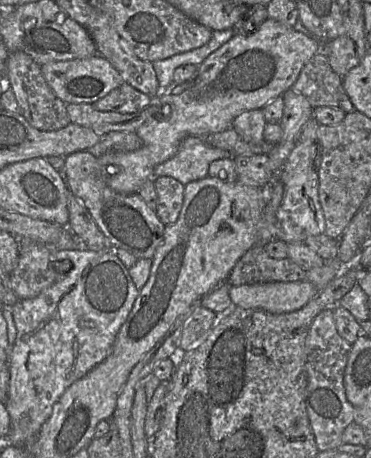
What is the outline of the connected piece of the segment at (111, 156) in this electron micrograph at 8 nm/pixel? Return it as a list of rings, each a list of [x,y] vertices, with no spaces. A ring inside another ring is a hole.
[[[267,18],[262,24],[255,29],[252,33],[240,35],[234,34],[233,37],[219,47],[216,51],[212,52],[197,68],[194,76],[182,83],[171,83],[168,87],[160,89],[157,96],[153,99],[153,104],[159,105],[161,111],[157,114],[157,117],[149,118],[144,124],[142,124],[135,133],[141,138],[143,145],[141,148],[135,151],[108,151],[107,153],[98,157],[98,163],[103,168],[103,178],[107,185],[117,193],[121,194],[134,194],[137,193],[143,183],[149,179],[154,177],[154,169],[157,165],[167,161],[172,158],[178,151],[180,144],[182,141],[188,136],[205,136],[213,133],[220,133],[229,128],[232,128],[232,122],[241,113],[245,111],[255,110],[255,109],[263,109],[268,103],[273,101],[274,99],[282,96],[287,90],[292,89],[298,76],[305,66],[305,64],[323,47],[323,44],[327,42],[321,42],[316,37],[310,35],[307,31],[299,28],[289,28],[275,20]]]

